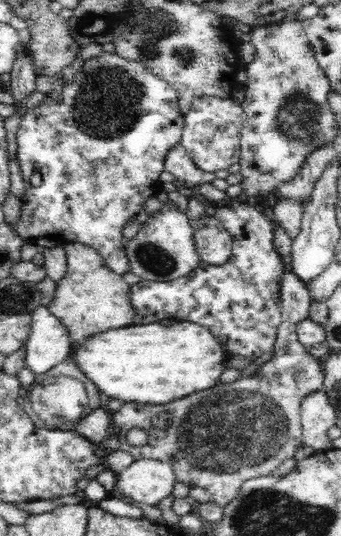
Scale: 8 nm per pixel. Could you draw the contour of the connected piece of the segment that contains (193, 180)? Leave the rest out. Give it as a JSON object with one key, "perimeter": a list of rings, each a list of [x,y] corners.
{"perimeter":[[[181,145],[174,146],[166,152],[164,170],[171,172],[176,179],[188,185],[211,183],[216,178],[213,172],[200,170]]]}

